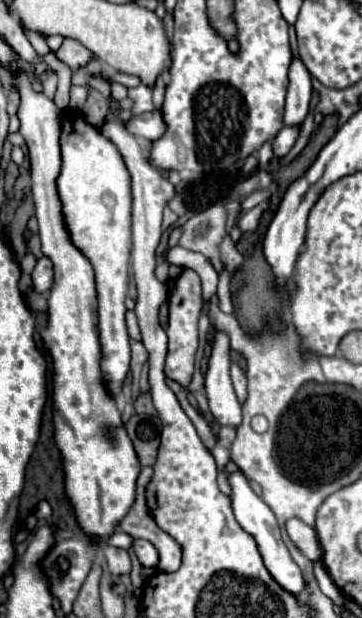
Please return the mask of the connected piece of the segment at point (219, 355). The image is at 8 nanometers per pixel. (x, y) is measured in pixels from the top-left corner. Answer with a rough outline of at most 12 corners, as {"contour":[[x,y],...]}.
{"contour":[[216,332],[206,372],[210,412],[238,427],[241,404],[230,382],[230,346]]}

